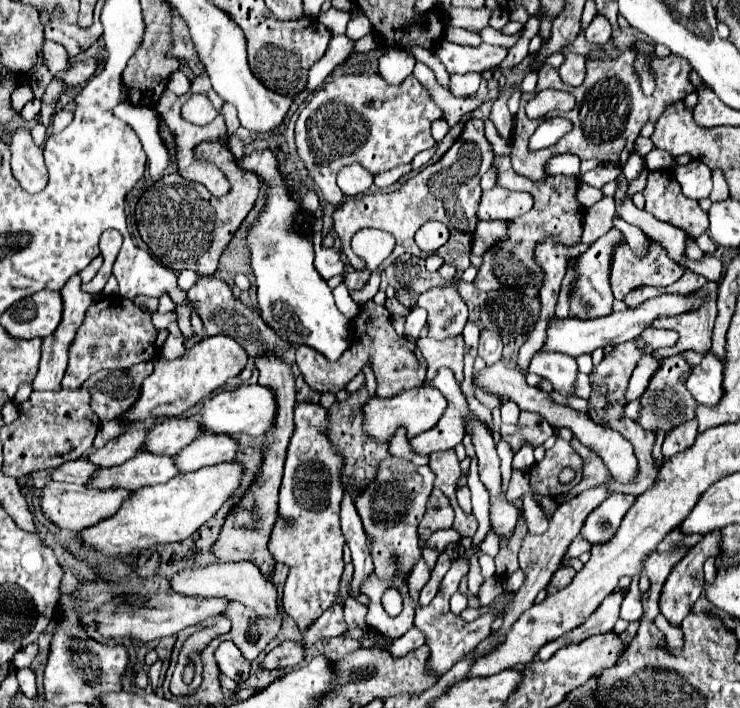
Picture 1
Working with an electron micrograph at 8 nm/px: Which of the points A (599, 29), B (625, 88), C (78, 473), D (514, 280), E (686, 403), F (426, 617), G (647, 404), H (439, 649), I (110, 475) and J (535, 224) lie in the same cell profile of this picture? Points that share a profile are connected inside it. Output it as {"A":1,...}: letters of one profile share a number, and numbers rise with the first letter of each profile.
{"A":1,"B":2,"C":3,"D":4,"E":5,"F":6,"G":5,"H":6,"I":7,"J":4}

